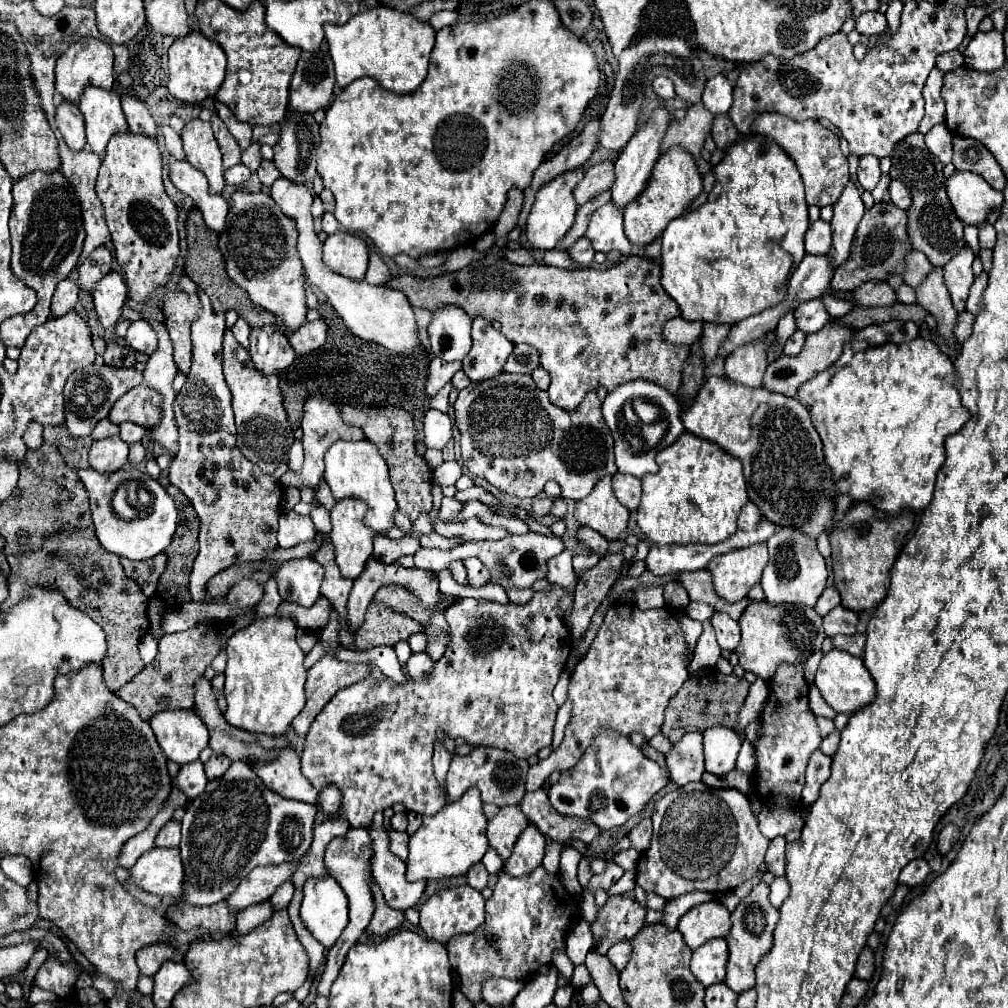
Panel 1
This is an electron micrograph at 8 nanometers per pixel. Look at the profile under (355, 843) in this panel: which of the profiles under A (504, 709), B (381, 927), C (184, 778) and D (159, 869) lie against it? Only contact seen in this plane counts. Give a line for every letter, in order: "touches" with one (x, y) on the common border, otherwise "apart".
A: touches (359, 826)
B: touches (373, 904)
C: apart
D: apart

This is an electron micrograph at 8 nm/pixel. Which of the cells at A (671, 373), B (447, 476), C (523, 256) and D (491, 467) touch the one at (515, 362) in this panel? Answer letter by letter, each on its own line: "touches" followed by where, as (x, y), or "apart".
A: touches (534, 348)
B: apart
C: apart
D: touches (516, 373)

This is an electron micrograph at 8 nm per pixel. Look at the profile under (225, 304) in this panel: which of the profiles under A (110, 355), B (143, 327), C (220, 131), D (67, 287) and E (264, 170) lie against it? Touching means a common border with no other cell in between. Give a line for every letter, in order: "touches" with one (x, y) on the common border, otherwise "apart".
A: apart
B: apart
C: apart
D: apart
E: apart

